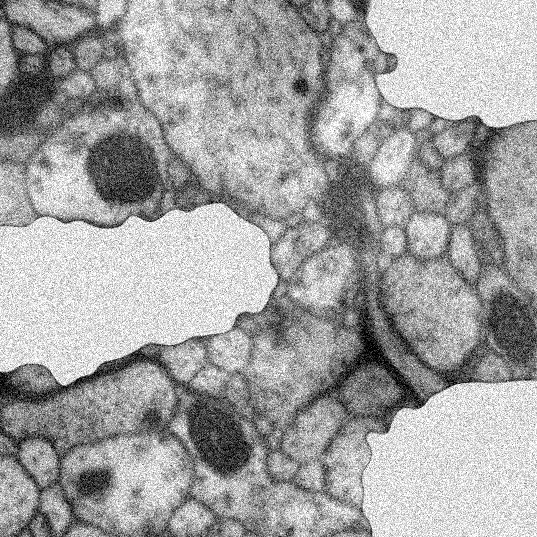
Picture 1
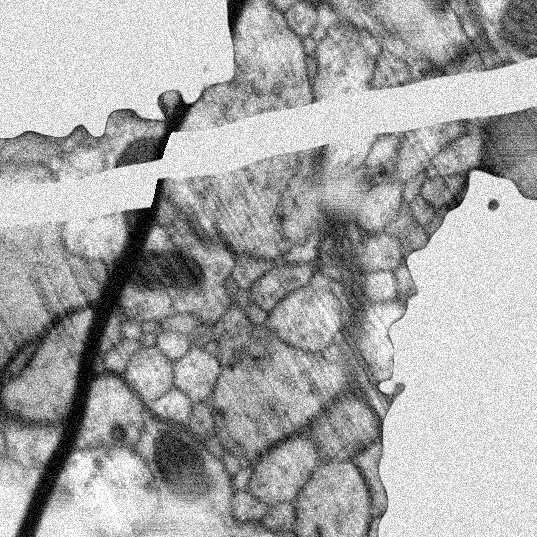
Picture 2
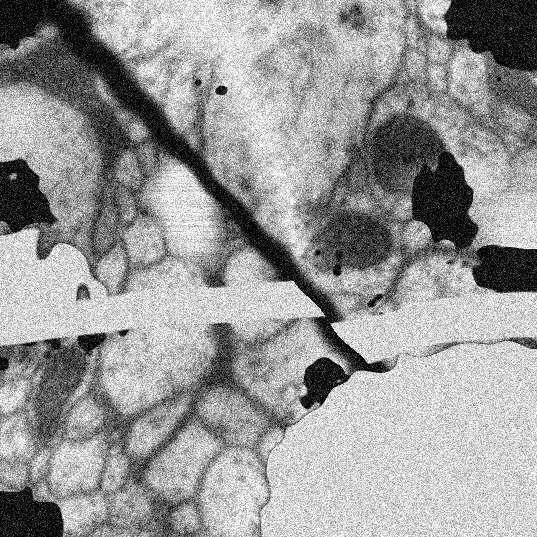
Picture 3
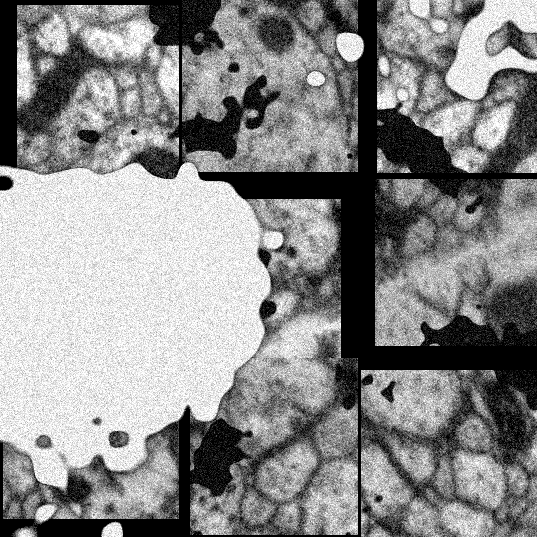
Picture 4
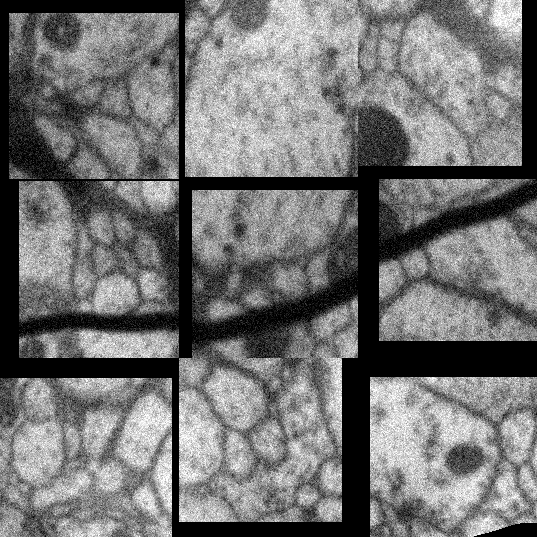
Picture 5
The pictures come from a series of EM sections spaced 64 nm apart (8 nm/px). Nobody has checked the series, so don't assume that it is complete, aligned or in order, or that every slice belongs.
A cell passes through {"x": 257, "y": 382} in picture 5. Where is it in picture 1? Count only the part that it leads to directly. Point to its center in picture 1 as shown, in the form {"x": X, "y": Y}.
{"x": 310, "y": 432}

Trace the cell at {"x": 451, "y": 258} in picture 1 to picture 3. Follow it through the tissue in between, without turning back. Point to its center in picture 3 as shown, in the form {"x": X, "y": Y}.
{"x": 111, "y": 271}

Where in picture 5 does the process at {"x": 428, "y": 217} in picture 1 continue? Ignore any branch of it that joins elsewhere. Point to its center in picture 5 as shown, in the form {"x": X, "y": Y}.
{"x": 117, "y": 295}

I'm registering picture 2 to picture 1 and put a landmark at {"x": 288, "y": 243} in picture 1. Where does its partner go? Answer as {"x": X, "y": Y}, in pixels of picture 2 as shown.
{"x": 274, "y": 276}

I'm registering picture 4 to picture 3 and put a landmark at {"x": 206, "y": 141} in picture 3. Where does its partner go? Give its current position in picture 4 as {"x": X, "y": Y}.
{"x": 344, "y": 146}

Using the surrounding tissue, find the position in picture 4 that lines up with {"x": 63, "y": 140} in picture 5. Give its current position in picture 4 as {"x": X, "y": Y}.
{"x": 486, "y": 126}

